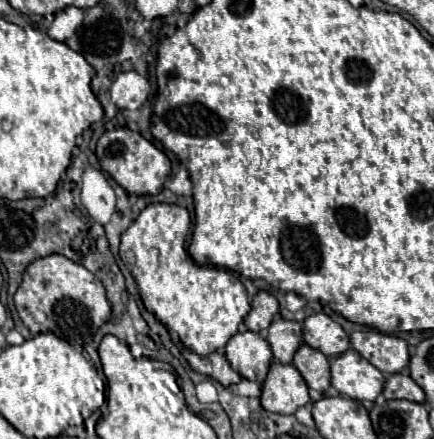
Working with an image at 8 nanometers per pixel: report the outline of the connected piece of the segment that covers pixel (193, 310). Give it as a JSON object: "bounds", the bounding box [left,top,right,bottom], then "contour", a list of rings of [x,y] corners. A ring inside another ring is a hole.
{"bounds":[120,204,250,356],"contour":[[[150,204],[146,206],[138,220],[122,234],[120,242],[120,258],[126,268],[132,272],[142,302],[148,312],[152,312],[168,330],[176,332],[180,342],[194,354],[206,356],[218,350],[224,350],[226,342],[238,332],[240,322],[244,322],[246,314],[250,312],[248,294],[238,276],[224,268],[204,268],[196,266],[196,262],[186,252],[186,236],[190,230],[190,216],[186,208],[174,204]]]}

